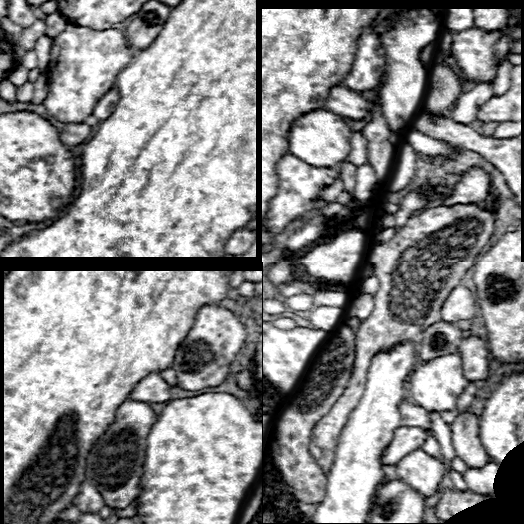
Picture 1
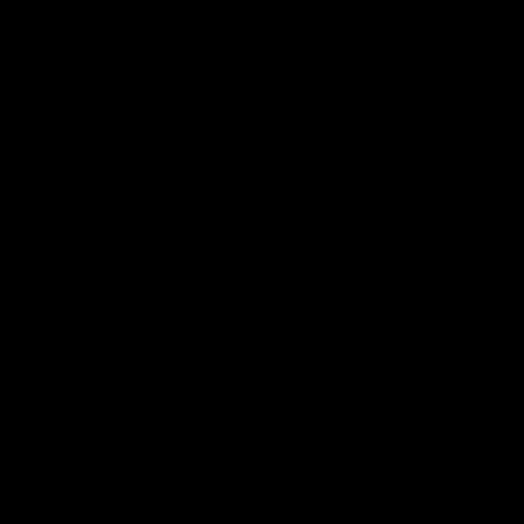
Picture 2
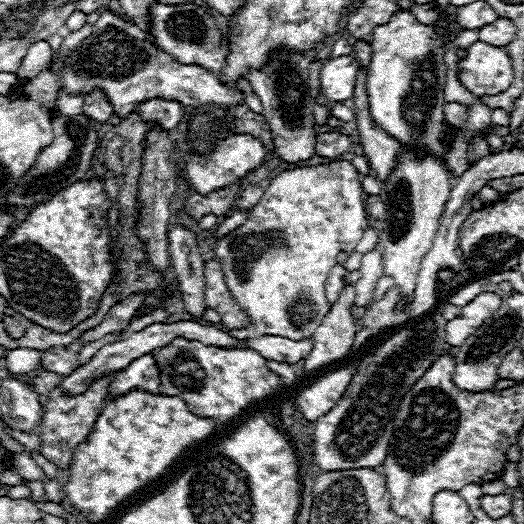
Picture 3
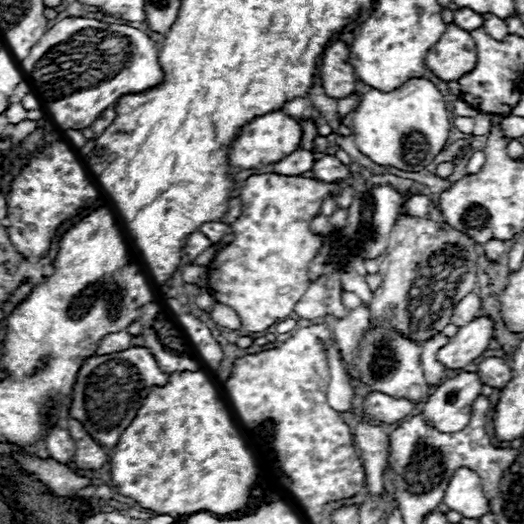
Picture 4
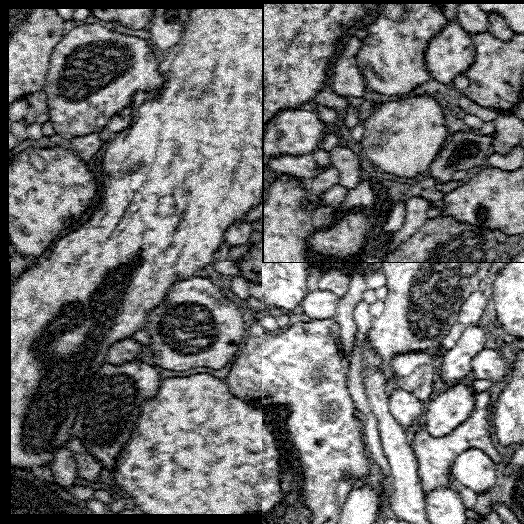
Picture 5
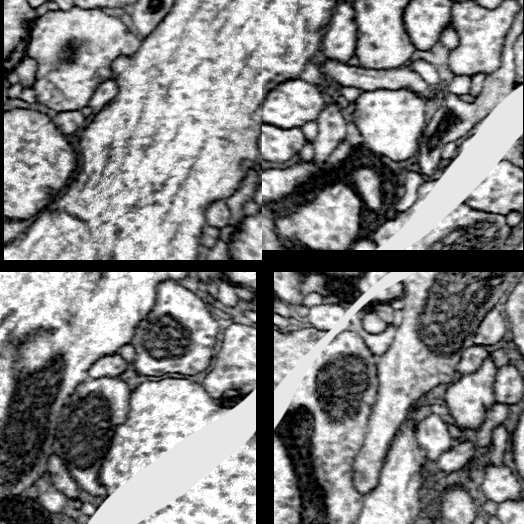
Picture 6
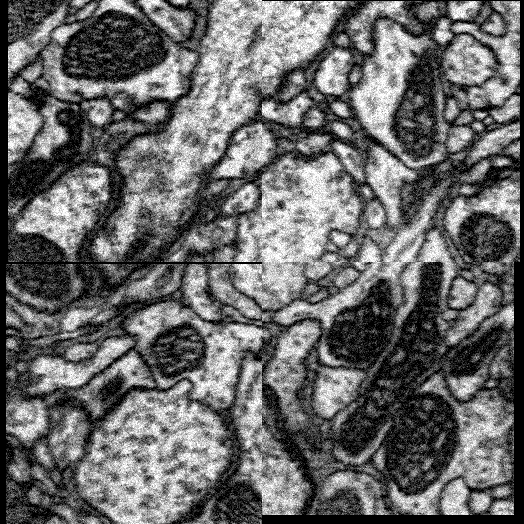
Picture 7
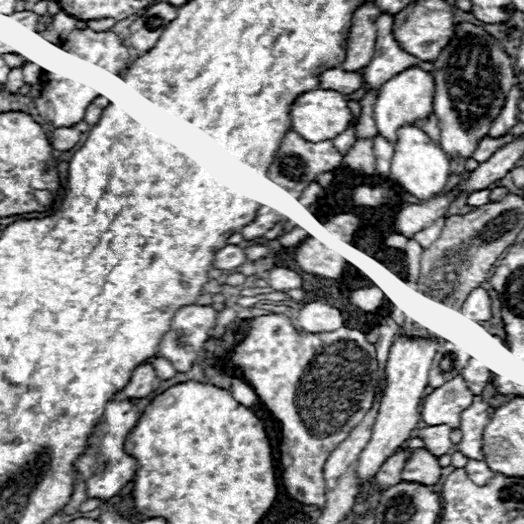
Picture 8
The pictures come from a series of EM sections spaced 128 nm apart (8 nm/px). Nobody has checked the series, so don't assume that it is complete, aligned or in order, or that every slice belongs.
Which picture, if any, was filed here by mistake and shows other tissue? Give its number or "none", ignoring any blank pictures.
none

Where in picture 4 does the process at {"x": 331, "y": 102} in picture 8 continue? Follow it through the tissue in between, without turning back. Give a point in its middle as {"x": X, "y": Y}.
{"x": 274, "y": 136}

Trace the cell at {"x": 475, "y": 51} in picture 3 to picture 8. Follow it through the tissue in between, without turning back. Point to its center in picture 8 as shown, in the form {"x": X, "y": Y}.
{"x": 424, "y": 27}

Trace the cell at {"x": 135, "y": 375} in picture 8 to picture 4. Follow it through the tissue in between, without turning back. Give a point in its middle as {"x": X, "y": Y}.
{"x": 112, "y": 343}

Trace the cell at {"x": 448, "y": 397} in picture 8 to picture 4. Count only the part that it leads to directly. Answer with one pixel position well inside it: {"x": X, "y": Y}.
{"x": 470, "y": 343}

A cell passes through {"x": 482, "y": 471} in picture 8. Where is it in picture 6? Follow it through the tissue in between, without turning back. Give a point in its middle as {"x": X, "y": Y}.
{"x": 516, "y": 516}

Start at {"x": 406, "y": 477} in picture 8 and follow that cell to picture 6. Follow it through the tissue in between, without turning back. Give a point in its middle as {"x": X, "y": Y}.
{"x": 459, "y": 509}

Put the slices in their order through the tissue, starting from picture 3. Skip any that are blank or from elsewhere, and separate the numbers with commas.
3, 7, 4, 5, 6, 1, 8

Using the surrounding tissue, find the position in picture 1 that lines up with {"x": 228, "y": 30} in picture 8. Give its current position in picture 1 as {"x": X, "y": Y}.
{"x": 222, "y": 33}

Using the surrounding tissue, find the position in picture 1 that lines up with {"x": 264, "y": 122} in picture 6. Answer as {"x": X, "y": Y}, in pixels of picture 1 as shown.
{"x": 286, "y": 161}

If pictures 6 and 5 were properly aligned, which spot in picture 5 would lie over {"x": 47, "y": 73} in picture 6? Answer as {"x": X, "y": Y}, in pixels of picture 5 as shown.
{"x": 63, "y": 98}

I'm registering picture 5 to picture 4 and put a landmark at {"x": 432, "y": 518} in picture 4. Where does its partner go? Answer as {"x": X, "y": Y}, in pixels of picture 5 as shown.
{"x": 443, "y": 509}

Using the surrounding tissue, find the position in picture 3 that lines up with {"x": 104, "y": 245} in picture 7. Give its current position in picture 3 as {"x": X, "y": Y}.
{"x": 100, "y": 252}

